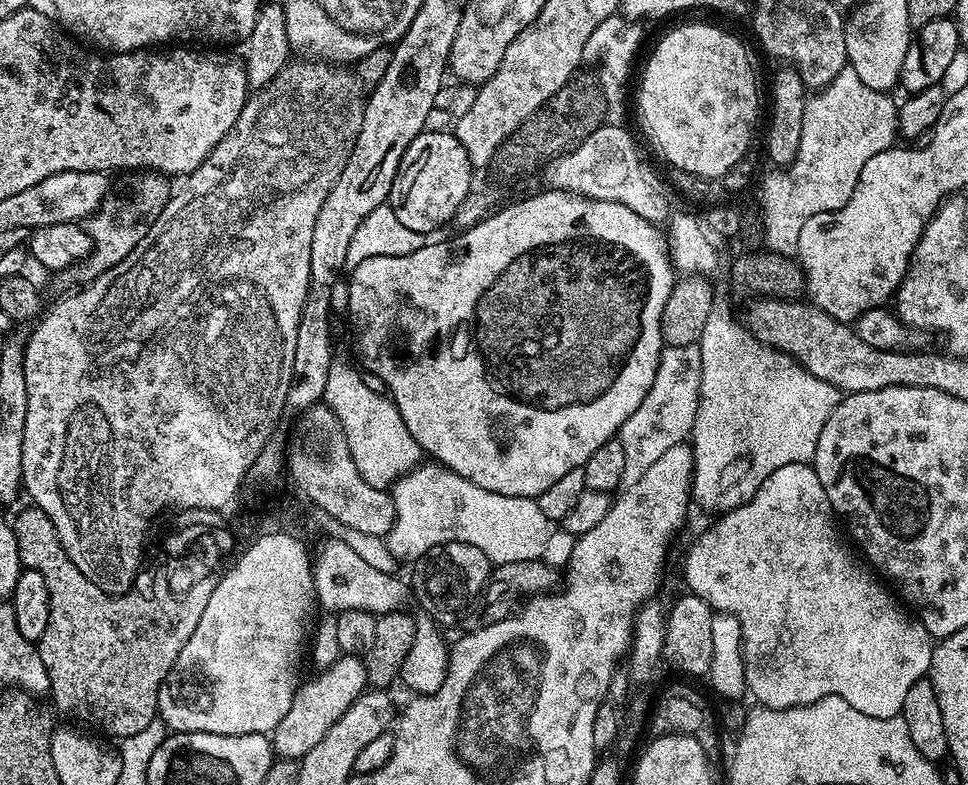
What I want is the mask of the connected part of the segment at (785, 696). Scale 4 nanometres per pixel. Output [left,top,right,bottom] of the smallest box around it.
[684,463,934,718]

